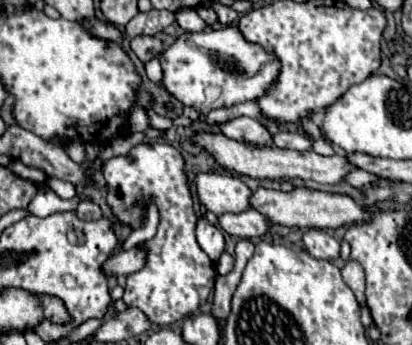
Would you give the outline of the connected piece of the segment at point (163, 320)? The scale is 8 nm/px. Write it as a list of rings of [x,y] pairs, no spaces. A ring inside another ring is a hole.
[[[164,142],[138,144],[130,150],[130,154],[106,160],[102,172],[108,184],[108,204],[120,222],[140,228],[148,198],[156,202],[160,212],[158,232],[150,242],[146,242],[146,266],[128,276],[124,288],[126,306],[140,308],[148,322],[160,326],[168,326],[196,312],[214,290],[216,266],[196,242],[196,216],[180,152]],[[134,202],[138,202],[138,206]]]

